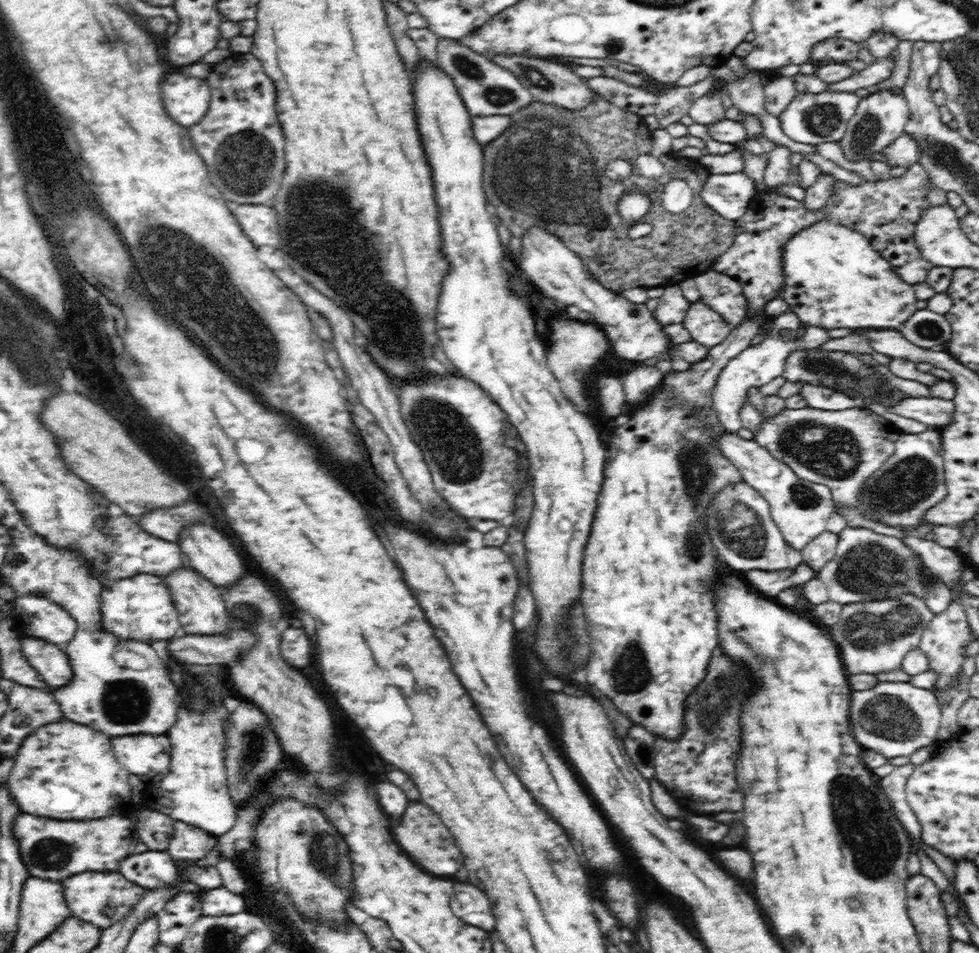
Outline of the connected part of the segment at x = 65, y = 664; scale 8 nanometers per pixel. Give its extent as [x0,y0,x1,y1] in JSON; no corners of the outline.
[19,635,74,687]

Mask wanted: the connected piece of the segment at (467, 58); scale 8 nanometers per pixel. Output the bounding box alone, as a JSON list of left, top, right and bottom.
[437,37,534,117]

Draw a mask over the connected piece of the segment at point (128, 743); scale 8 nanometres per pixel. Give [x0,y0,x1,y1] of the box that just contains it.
[112,734,171,782]

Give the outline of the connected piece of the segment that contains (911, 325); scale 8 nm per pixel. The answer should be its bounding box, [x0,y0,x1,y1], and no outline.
[898,308,951,349]

